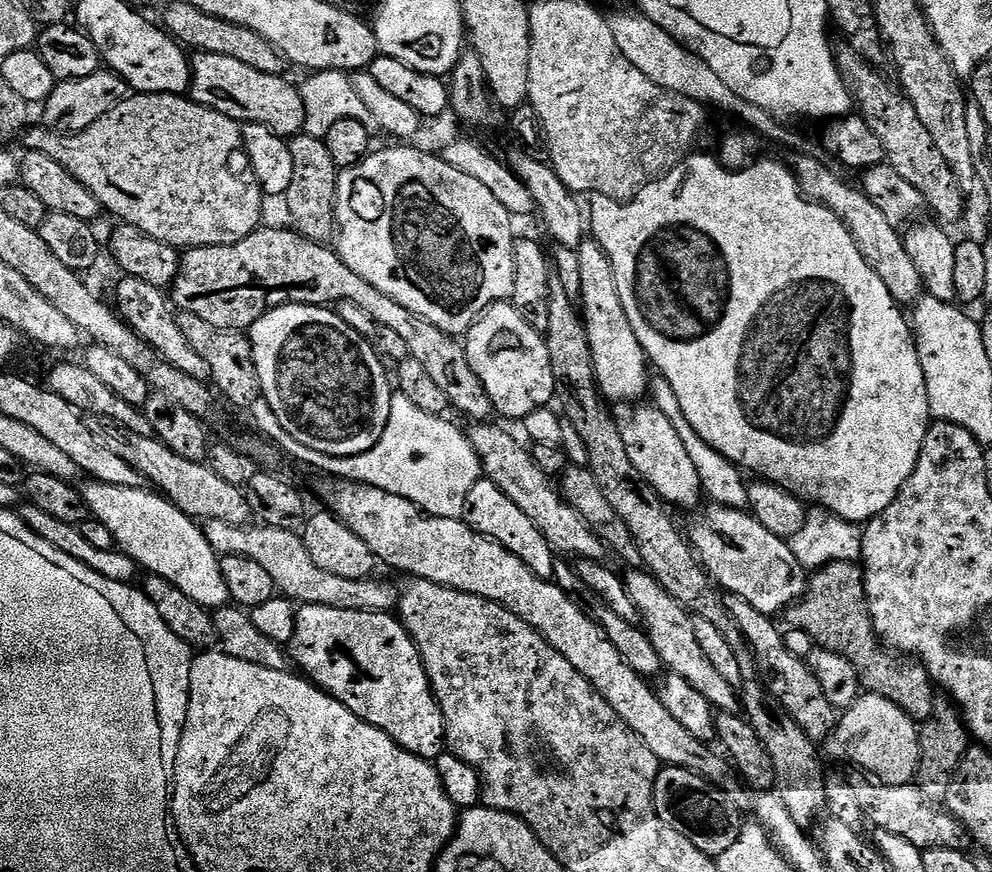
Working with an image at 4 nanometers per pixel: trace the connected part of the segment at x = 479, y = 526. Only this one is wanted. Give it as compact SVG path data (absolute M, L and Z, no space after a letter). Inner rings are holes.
M487 478L476 481L470 494L466 494L462 519L475 532L482 534L488 540L498 542L507 552L517 556L539 580L549 580L553 577L553 568L558 559L557 553L552 551L546 538L542 538L538 526L534 526L534 522L530 522L530 518L526 518L526 514L522 514L522 510L518 510L518 506L514 506L514 502L510 502L510 498L506 498L506 494L502 494L502 490L494 486L494 482L490 482Z

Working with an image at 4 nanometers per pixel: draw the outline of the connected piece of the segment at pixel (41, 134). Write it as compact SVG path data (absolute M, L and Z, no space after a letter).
M132 94L81 132L55 132L52 128L32 126L23 133L22 141L27 151L41 151L76 176L98 198L101 209L113 212L117 221L138 226L138 230L158 238L158 242L187 250L242 242L242 238L261 227L266 195L244 149L241 127L241 121L231 120L184 94Z

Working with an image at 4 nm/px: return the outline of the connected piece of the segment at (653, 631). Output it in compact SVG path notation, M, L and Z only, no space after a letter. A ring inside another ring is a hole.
M640 568L628 572L630 573L625 573L624 576L627 592L637 606L643 629L661 658L663 667L671 675L685 678L715 709L739 713L742 708L739 693L735 685L726 682L725 678L719 676L718 670L707 661L706 654L695 637L691 613L681 607L672 595L667 594L651 573Z

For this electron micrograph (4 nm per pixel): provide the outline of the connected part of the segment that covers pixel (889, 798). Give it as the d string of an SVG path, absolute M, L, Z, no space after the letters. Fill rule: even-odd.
M852 770L846 776L850 790L854 790L858 806L862 806L864 811L864 819L873 829L881 828L890 834L898 834L898 838L906 838L906 842L914 842L914 846L918 846L922 850L929 848L949 848L950 850L958 850L967 853L970 848L970 837L958 821L952 817L952 813L947 807L941 806L939 803L928 800L922 794L920 788L915 784L903 784L902 786L890 786L889 784L881 784L875 779L869 777L868 773L863 770Z

